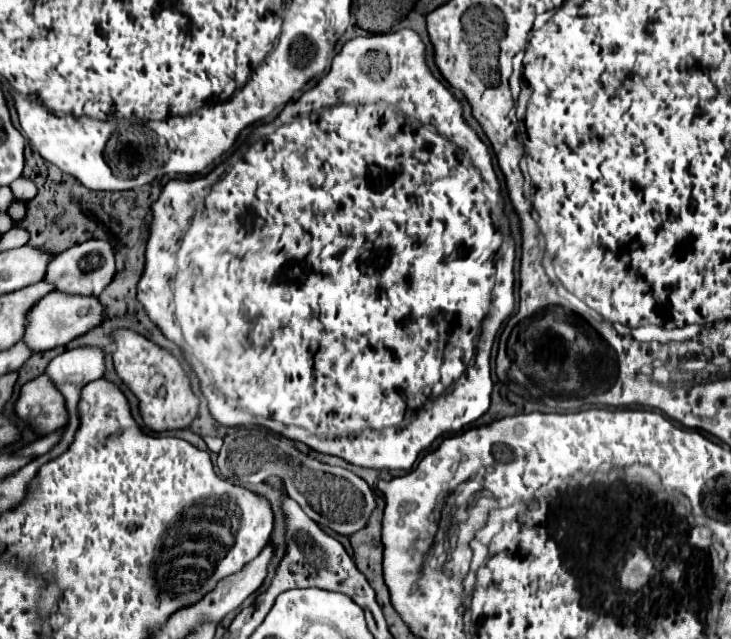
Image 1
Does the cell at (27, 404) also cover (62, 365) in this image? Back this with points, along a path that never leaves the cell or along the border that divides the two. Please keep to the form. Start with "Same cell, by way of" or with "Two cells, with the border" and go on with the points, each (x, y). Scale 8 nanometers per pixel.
Two cells, with the border (45, 374), (54, 382), (59, 392), (62, 392), (62, 395), (65, 397), (66, 409), (69, 413), (69, 419), (65, 427)

